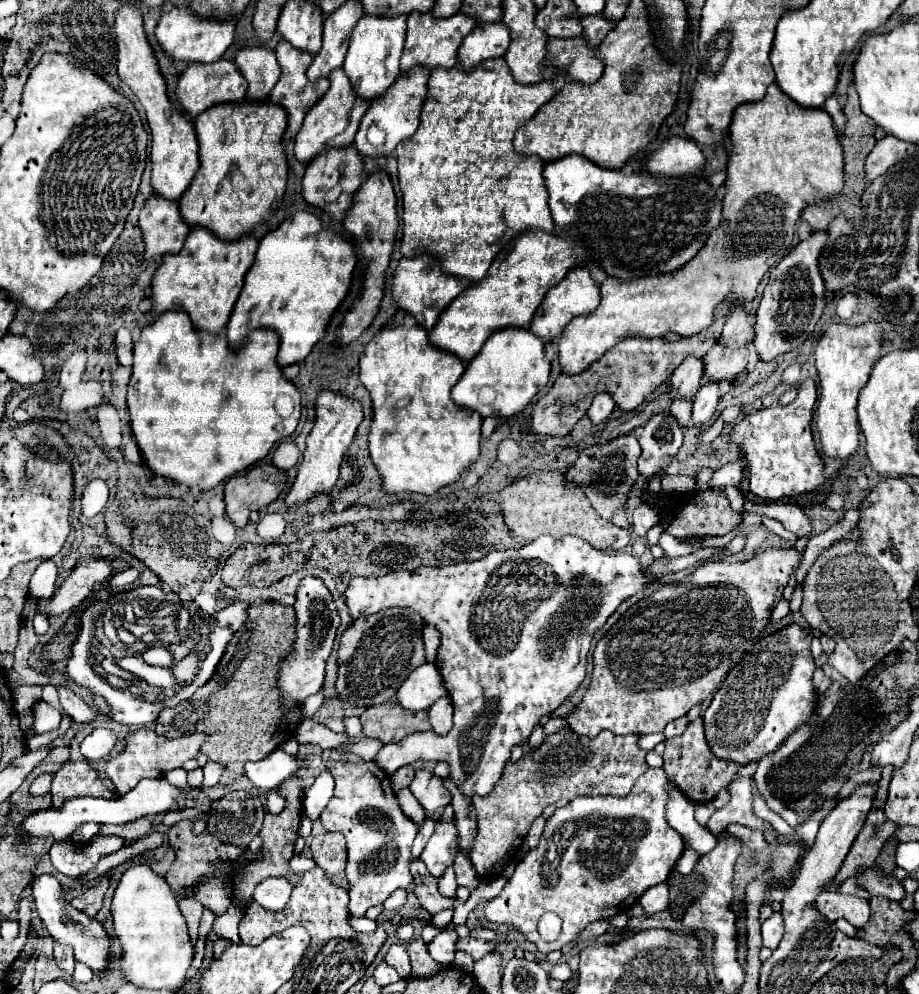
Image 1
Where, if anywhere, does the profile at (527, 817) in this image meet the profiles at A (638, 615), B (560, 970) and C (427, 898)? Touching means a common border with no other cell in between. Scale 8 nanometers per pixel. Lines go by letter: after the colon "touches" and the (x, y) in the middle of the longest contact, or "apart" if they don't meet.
A: touches (601, 732)
B: apart
C: apart

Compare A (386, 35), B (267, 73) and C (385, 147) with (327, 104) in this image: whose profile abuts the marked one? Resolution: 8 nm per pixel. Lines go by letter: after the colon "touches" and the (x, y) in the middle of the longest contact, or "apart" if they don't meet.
A: touches (353, 86)
B: apart
C: touches (359, 122)

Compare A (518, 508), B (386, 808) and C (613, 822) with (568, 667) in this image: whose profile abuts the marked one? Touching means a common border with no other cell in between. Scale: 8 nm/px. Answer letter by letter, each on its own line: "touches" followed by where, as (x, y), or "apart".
A: touches (576, 536)
B: touches (380, 768)
C: apart

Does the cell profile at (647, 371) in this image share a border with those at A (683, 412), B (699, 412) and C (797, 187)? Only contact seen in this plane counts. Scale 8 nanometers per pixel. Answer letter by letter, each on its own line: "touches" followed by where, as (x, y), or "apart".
A: apart
B: apart
C: touches (611, 348)

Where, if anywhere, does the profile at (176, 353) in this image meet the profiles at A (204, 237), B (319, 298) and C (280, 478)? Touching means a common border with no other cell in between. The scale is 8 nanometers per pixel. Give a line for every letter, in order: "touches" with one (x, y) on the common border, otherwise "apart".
A: touches (191, 321)
B: touches (250, 333)
C: touches (240, 473)

